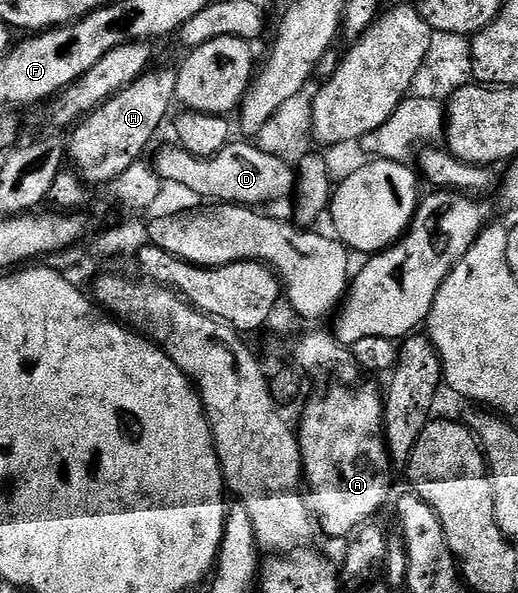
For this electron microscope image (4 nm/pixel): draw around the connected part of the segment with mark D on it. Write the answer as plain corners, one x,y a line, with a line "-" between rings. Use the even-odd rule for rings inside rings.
233,141
222,148
222,152
209,158
199,158
181,150
179,145
171,144
157,152
154,169
165,183
173,182
200,198
208,198
204,200
212,204
264,208
267,202
276,202
287,194
289,197
296,189
293,163
285,158
270,156
270,152
262,152
260,146
248,142

